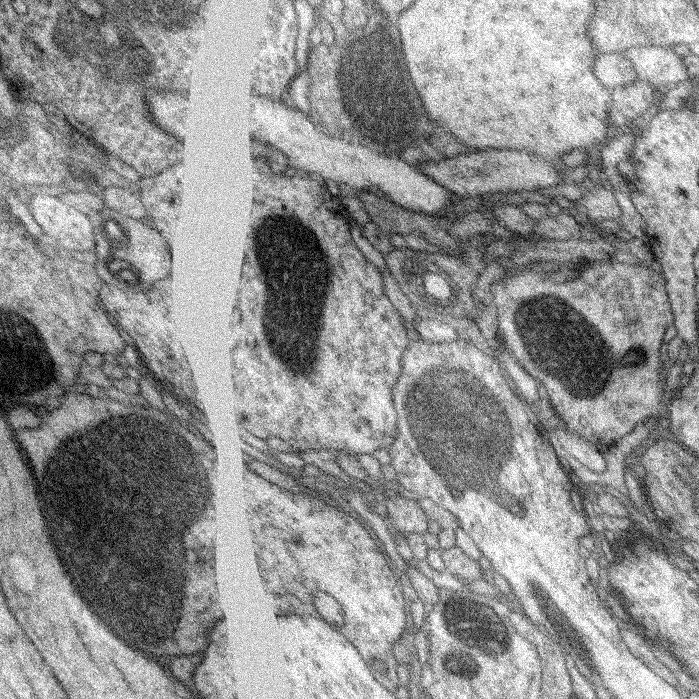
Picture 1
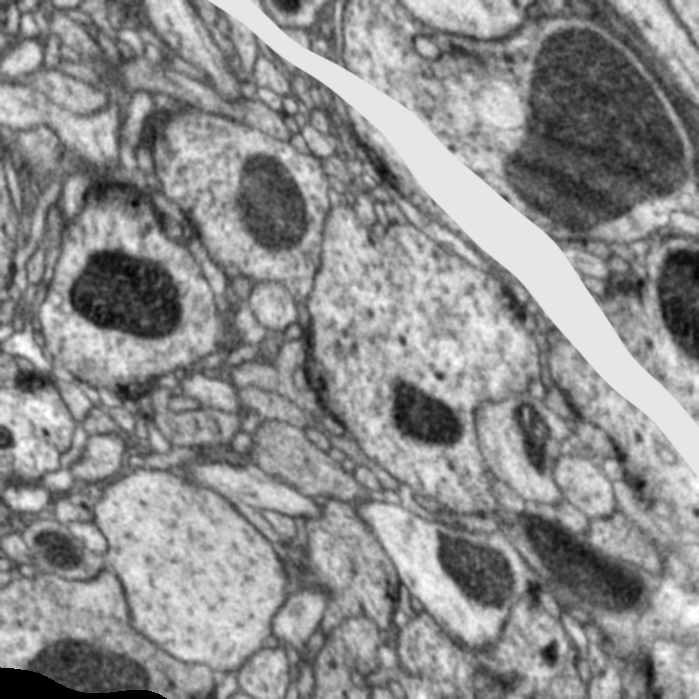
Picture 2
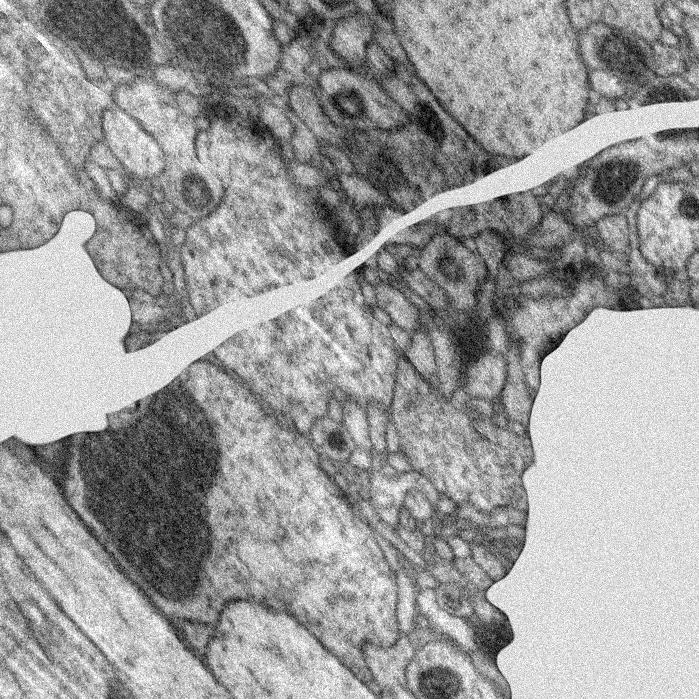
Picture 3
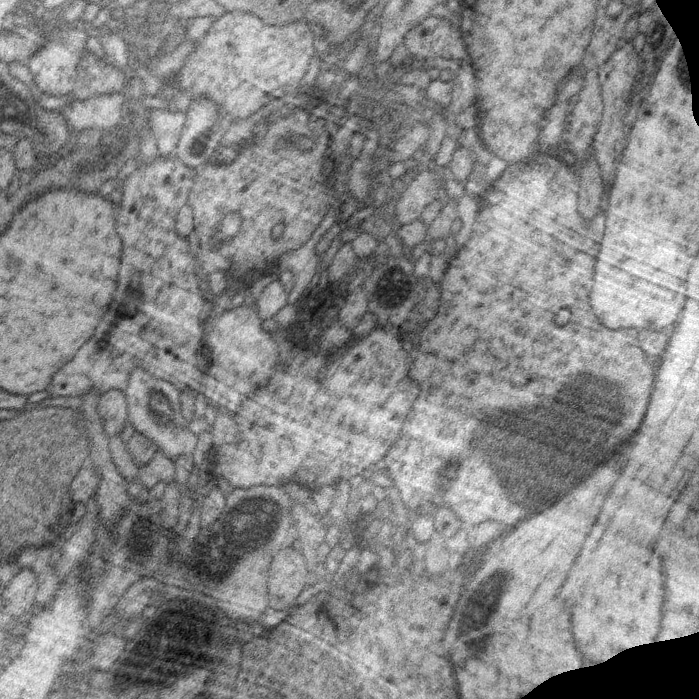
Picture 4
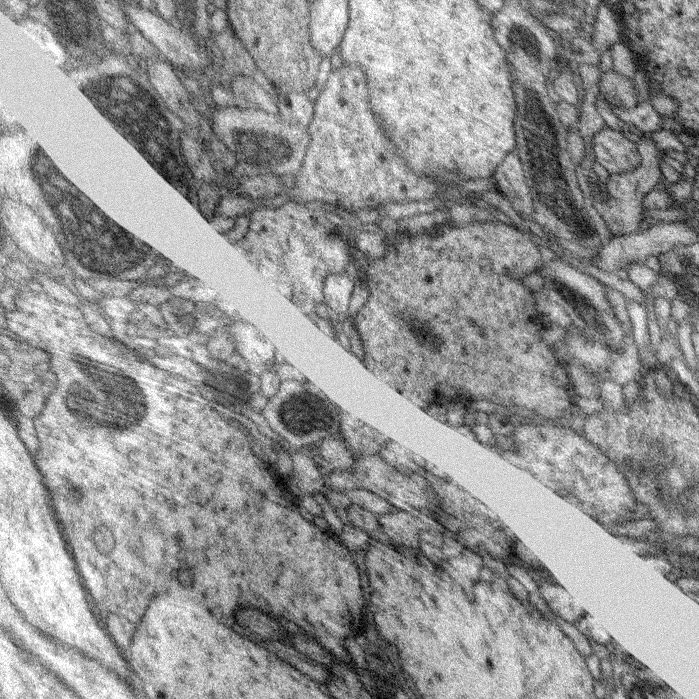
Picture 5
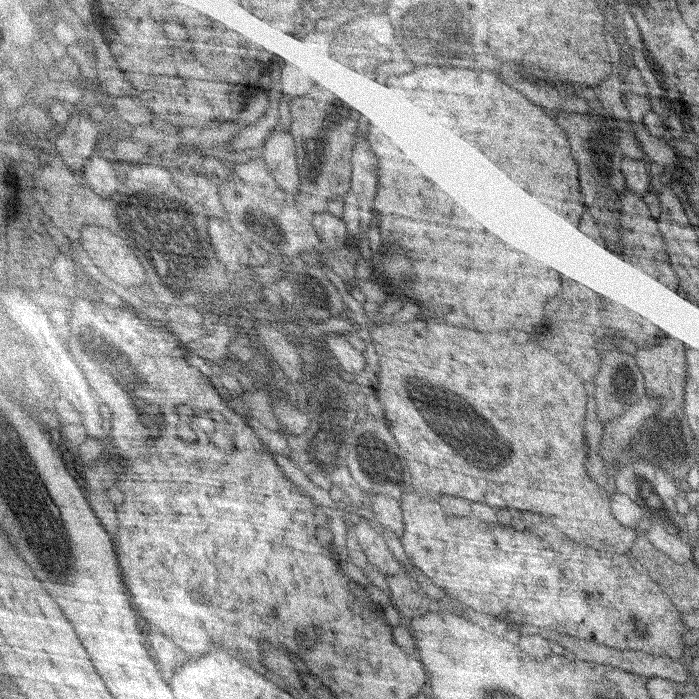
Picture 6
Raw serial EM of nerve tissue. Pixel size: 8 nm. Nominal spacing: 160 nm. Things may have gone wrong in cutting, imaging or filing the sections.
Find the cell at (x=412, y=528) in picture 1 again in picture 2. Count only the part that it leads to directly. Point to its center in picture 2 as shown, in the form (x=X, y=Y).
(x=319, y=144)

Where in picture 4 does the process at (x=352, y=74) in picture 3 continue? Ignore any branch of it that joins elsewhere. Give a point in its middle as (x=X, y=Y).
(x=152, y=403)

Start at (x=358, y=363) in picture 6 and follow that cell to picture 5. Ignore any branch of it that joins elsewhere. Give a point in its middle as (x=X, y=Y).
(x=339, y=289)

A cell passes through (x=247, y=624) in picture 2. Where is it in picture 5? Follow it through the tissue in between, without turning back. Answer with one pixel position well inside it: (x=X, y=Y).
(x=440, y=78)

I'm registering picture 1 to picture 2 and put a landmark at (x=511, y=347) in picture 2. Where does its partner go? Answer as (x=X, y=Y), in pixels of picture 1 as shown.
(x=146, y=329)

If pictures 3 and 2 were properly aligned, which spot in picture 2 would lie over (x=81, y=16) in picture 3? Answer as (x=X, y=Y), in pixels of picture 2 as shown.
(x=597, y=588)

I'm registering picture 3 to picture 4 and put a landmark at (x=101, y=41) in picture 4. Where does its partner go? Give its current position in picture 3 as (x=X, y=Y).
(x=667, y=272)

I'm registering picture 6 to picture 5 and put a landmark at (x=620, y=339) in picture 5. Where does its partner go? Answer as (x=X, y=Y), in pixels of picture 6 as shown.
(x=641, y=470)

